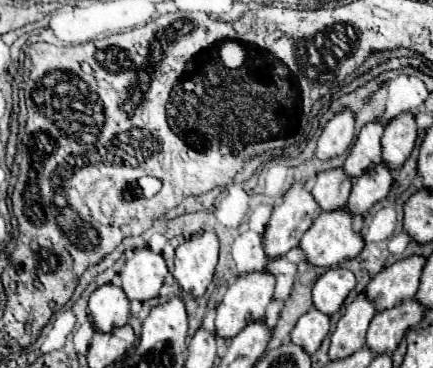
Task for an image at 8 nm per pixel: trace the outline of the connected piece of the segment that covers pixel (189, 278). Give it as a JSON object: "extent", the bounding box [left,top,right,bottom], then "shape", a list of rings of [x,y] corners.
{"extent":[175,230,219,296],"shape":[[[215,230],[199,232],[193,238],[187,238],[175,250],[175,280],[183,292],[193,292],[201,296],[213,280],[217,266],[219,238]]]}

